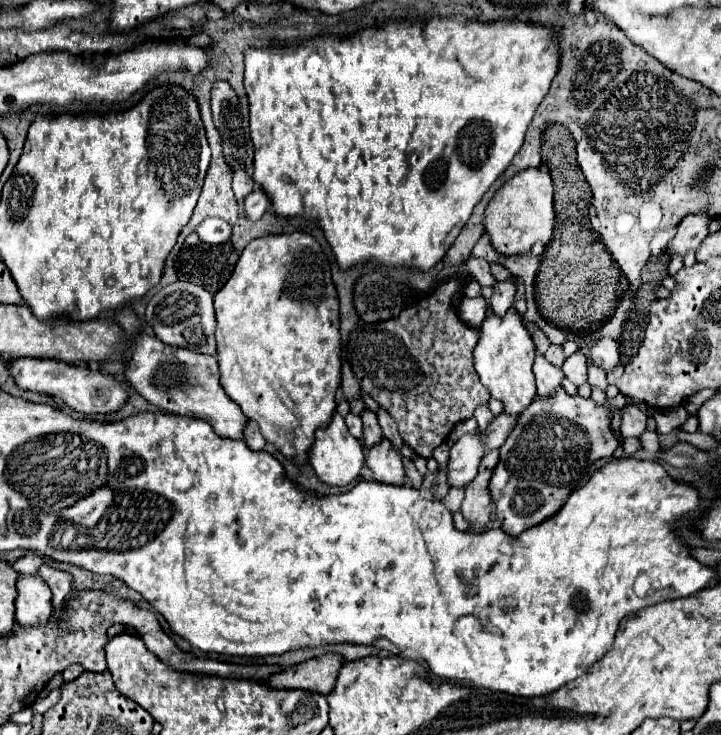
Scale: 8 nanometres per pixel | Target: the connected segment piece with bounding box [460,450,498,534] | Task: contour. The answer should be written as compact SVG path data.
M492 450L490 454L480 460L476 478L464 488L464 502L462 502L462 514L470 522L470 532L484 532L490 522L490 494L488 494L488 480L498 462L498 450Z

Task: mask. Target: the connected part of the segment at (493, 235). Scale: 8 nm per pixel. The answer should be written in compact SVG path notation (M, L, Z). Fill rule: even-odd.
M530 168L518 172L496 196L490 200L484 216L484 228L490 236L490 242L496 252L504 256L520 256L528 254L536 242L544 242L544 246L552 238L554 230L554 188L550 170L544 168Z

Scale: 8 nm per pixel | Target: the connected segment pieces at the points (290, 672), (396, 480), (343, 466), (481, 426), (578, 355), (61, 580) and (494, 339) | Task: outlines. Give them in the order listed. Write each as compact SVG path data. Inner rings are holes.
M324 654L310 658L302 664L284 668L280 674L274 674L266 680L272 688L302 688L318 694L330 694L336 686L336 676L344 666L344 656Z
M386 438L382 440L380 446L374 446L368 452L366 466L372 470L374 482L382 482L390 486L406 486L408 482L400 454L392 448L392 444Z
M338 412L332 416L332 422L328 428L316 432L316 440L314 440L314 448L310 452L310 458L312 458L310 462L312 462L316 476L330 486L346 486L346 484L354 482L360 476L360 470L364 468L362 442L350 436L350 432L344 424L344 418Z
M482 404L482 406L478 406L478 408L476 408L474 418L476 418L476 422L478 422L478 430L480 430L480 432L486 432L488 424L494 420L494 416L492 416L492 412L488 410L488 406L486 406L486 404Z
M574 352L570 358L566 358L564 366L562 366L562 372L566 374L566 378L576 384L576 386L582 386L586 380L588 380L588 368L586 368L586 356L582 352Z
M40 566L40 572L42 580L50 586L52 590L52 604L54 604L54 616L56 620L60 620L62 616L62 610L64 610L64 602L66 598L70 596L72 592L72 576L68 572L62 572L62 570L54 570L50 566Z
M510 308L504 318L490 316L480 326L480 340L474 350L474 362L476 372L482 380L482 384L488 388L490 396L494 400L500 400L504 404L504 412L510 416L520 416L532 400L536 400L536 378L532 376L532 364L534 364L536 348L528 334L528 330L522 324L520 314Z

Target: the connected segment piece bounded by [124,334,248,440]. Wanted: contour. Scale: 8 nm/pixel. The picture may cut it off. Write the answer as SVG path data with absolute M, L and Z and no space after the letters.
M142 334L136 342L136 348L130 350L124 358L126 380L130 386L142 394L150 404L164 412L194 416L206 420L214 432L222 438L244 440L244 430L248 418L236 402L232 402L218 382L218 364L214 356L202 356L186 348L166 346L156 336Z

